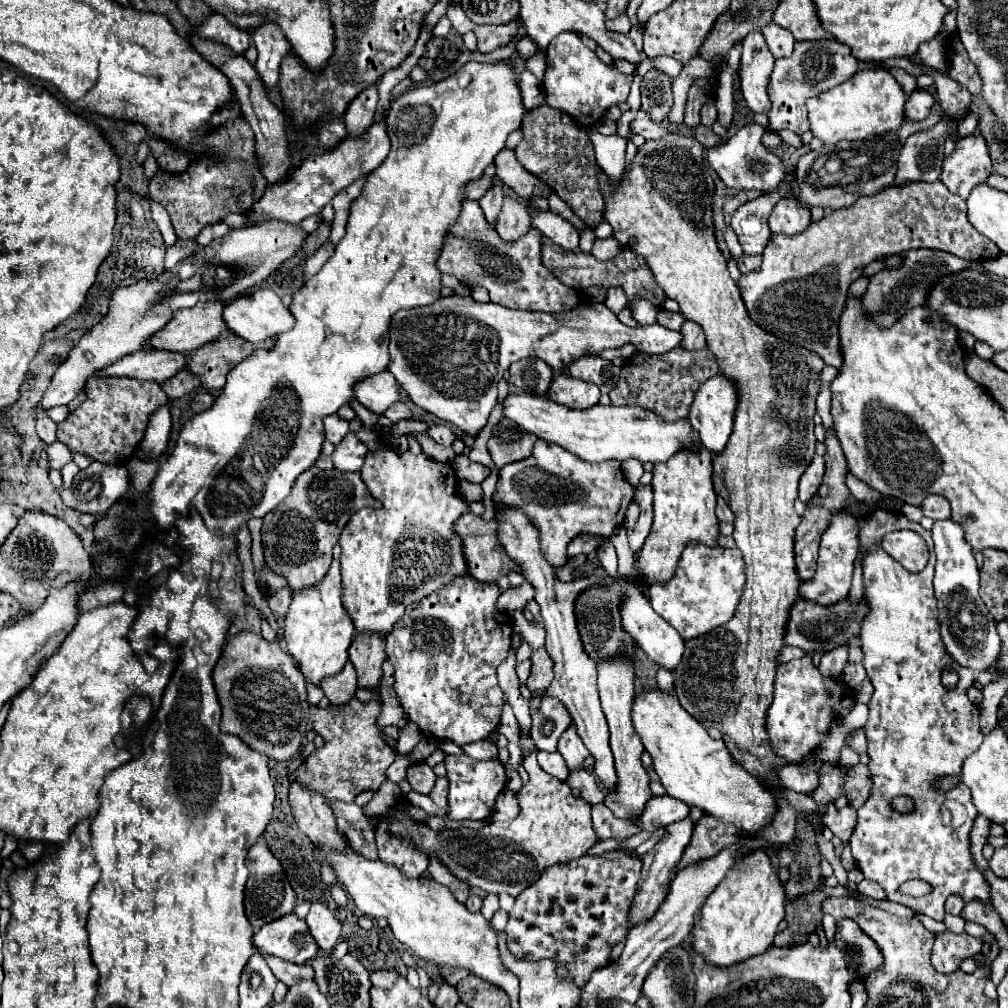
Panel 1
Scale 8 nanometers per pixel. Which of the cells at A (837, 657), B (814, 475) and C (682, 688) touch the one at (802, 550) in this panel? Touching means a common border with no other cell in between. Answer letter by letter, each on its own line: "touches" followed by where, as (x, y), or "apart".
A: apart
B: touches (821, 480)
C: touches (794, 549)

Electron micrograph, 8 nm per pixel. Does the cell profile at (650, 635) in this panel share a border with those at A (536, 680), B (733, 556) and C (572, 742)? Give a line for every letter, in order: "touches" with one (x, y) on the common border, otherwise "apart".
A: apart
B: touches (663, 618)
C: apart

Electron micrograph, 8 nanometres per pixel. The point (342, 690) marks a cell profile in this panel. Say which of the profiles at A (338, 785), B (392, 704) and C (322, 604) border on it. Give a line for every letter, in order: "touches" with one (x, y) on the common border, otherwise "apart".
A: touches (342, 702)
B: apart
C: touches (335, 674)

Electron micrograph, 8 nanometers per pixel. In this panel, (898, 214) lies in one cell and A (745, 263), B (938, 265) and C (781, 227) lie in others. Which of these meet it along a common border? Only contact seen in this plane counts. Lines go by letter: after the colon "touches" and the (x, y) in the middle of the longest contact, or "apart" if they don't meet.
A: touches (755, 269)
B: touches (940, 250)
C: touches (790, 235)

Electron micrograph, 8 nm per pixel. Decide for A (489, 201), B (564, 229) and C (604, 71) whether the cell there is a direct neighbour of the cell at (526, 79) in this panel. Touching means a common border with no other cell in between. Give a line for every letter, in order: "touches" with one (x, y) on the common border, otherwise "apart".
A: apart
B: apart
C: touches (545, 92)

